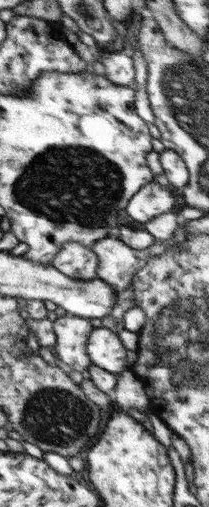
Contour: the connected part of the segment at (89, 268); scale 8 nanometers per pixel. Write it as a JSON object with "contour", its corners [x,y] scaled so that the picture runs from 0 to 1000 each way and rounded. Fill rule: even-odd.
{"contour":[[[325,477],[301,483],[254,523],[335,548],[435,554],[469,550],[478,513],[440,487],[383,477]]]}

